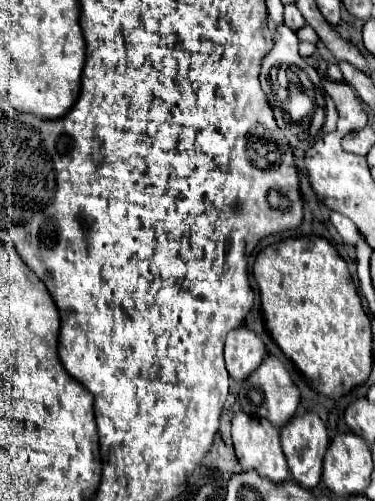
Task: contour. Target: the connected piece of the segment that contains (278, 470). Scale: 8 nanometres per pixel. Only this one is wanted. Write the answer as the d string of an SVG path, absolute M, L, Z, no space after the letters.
M239 410L231 420L231 434L233 434L233 446L235 454L239 458L239 464L243 470L257 470L261 476L273 480L273 482L285 482L289 480L289 468L285 464L285 454L281 452L277 428L265 418L249 416L247 412Z

